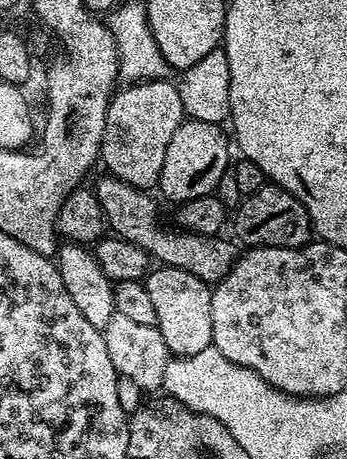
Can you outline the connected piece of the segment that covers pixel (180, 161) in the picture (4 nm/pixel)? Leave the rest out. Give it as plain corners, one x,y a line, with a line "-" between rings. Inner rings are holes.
183,119
176,134
172,134
172,142
168,142
168,154
164,154
164,170
160,170
157,191
173,202
211,195
217,189
221,175
232,164
232,140
222,131
224,128
220,124

